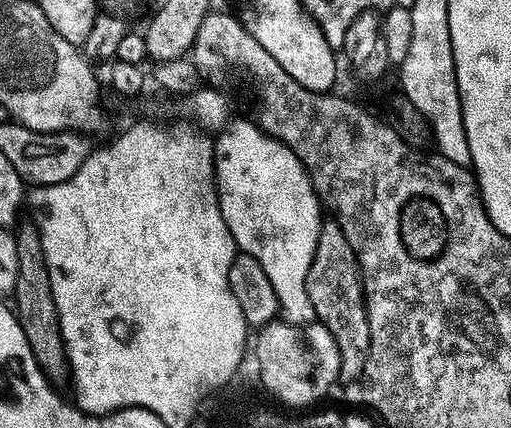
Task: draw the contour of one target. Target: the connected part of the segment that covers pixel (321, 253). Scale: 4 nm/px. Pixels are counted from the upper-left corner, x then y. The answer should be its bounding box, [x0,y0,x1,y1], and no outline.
[305,220,371,384]

